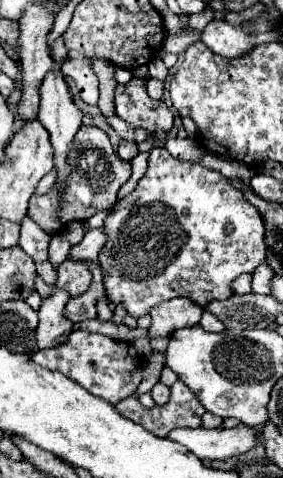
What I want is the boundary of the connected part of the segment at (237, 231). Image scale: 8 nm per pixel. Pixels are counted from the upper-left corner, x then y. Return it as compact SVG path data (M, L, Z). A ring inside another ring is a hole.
M153 148L149 152L145 176L129 196L117 200L103 226L109 228L109 244L101 250L99 262L105 272L107 298L115 304L121 302L135 318L175 296L191 298L199 306L213 298L225 300L233 294L231 282L245 272L255 272L255 268L265 262L267 254L263 216L245 200L243 192L219 172L207 170L195 162L181 162L165 148ZM225 226L231 226L233 232L225 234Z

